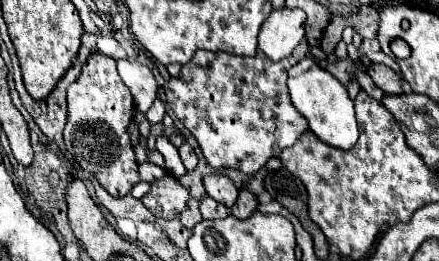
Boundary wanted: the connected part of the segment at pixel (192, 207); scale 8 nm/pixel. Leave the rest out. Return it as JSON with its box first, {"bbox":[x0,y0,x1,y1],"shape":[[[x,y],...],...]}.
{"bbox":[179,199,203,229],"shape":[[[189,199],[187,209],[179,215],[179,219],[181,219],[181,223],[183,223],[187,229],[193,229],[193,227],[203,219],[201,213],[199,213],[199,201],[197,201],[197,199]]]}

